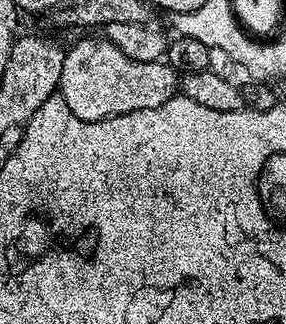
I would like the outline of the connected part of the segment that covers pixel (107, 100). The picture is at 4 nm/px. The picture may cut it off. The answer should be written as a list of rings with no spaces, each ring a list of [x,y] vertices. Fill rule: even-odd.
[[[104,36],[83,38],[66,49],[59,93],[67,108],[84,122],[103,122],[127,112],[159,108],[178,90],[179,75],[164,61],[131,60]]]

